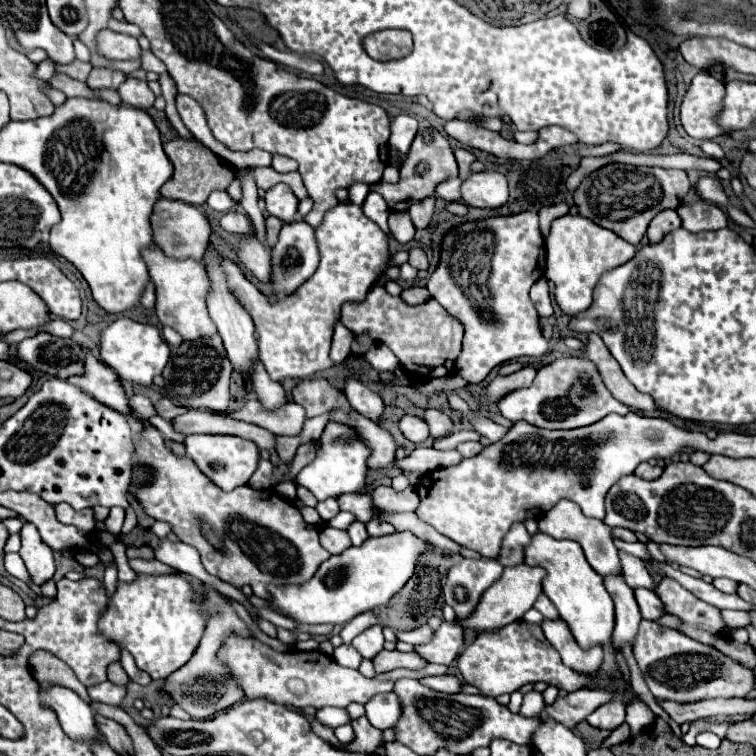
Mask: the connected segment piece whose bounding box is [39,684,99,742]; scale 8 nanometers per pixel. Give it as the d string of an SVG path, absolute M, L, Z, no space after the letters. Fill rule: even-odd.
M39 684L39 696L41 704L55 712L65 734L83 742L99 738L99 730L93 720L93 710L87 702L79 698L77 692L59 684Z

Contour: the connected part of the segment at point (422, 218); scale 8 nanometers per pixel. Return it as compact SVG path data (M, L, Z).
M427 196L425 200L419 200L417 204L411 204L409 214L411 220L415 224L415 228L425 228L433 216L433 208L435 208L435 196Z

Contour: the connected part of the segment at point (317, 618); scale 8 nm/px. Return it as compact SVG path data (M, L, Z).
M395 532L393 536L369 538L361 546L353 546L339 556L325 560L315 576L299 586L269 586L269 606L279 614L299 624L345 624L357 614L373 610L389 602L399 592L415 570L415 562L429 548L427 542L417 540L409 532Z

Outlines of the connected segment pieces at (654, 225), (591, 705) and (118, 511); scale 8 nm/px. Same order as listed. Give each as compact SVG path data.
M663 210L651 220L649 230L647 230L647 238L649 238L649 242L657 242L665 234L669 234L671 230L677 230L679 226L681 226L681 218L677 216L677 212L675 210Z
M583 688L583 690L567 694L565 698L557 698L557 702L547 706L545 712L553 716L557 722L561 722L563 726L573 730L581 720L585 720L599 706L609 704L613 700L615 700L615 694L611 690Z
M113 507L110 509L108 517L104 523L107 531L114 535L119 535L125 519L125 510L121 507Z

